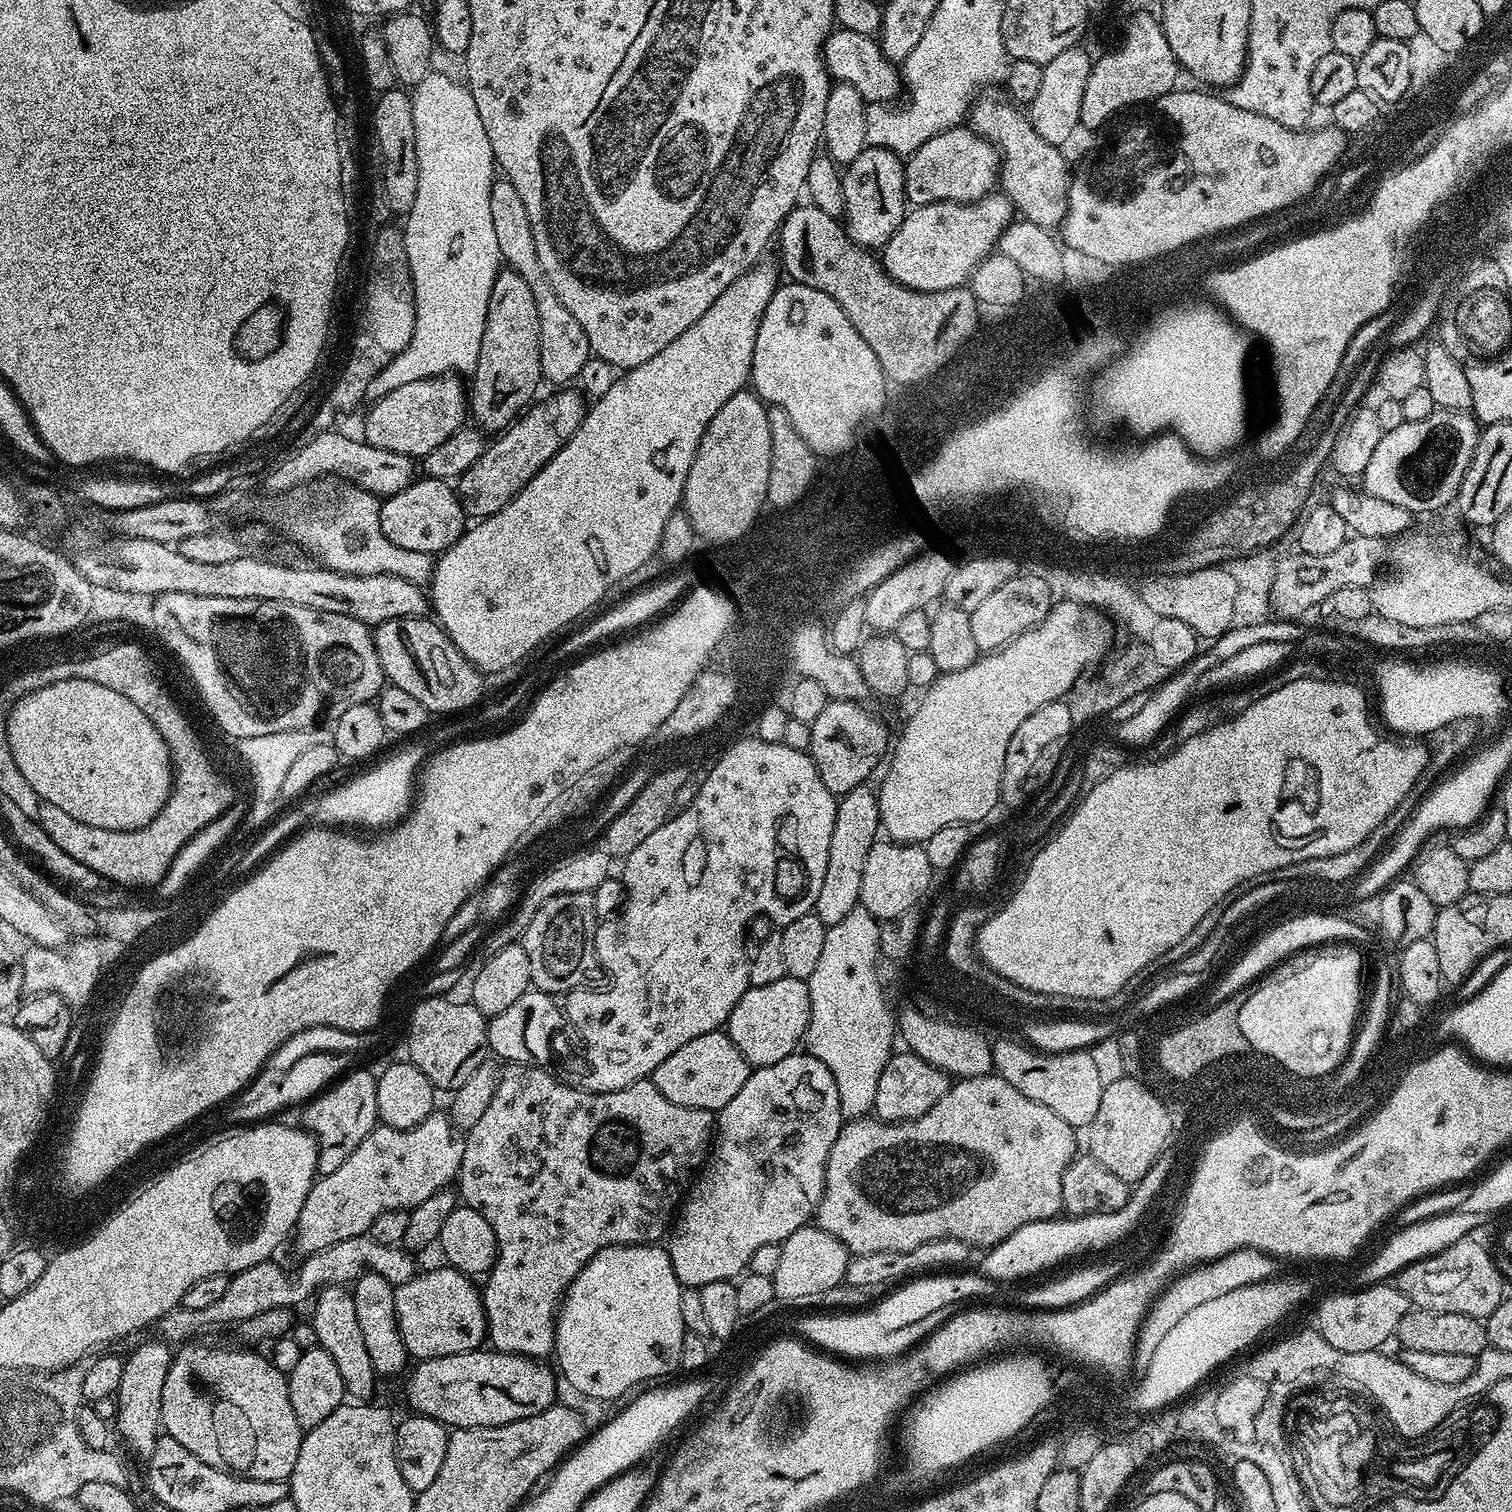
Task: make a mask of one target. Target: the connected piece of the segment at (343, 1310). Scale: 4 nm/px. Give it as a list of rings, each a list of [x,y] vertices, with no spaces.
[[[329,1286],[315,1293],[316,1305],[312,1308],[310,1323],[318,1334],[319,1347],[325,1348],[338,1365],[338,1374],[342,1374],[345,1393],[357,1401],[364,1402],[376,1388],[378,1377],[374,1370],[374,1362],[366,1350],[366,1341],[362,1339],[362,1330],[358,1326],[358,1318],[354,1314],[352,1293],[344,1286]]]

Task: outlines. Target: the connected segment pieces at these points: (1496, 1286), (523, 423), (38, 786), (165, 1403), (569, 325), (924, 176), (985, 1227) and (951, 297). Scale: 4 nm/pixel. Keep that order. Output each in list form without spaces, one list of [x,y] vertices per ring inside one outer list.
[[[1475,1238],[1454,1242],[1440,1253],[1406,1265],[1394,1276],[1394,1287],[1407,1297],[1409,1305],[1426,1312],[1466,1314],[1484,1320],[1505,1299],[1501,1265]]]
[[[560,390],[549,400],[533,403],[515,422],[508,425],[487,445],[477,458],[455,481],[456,496],[465,517],[483,518],[501,512],[509,502],[532,481],[534,474],[562,450],[562,446],[576,433],[584,421],[586,403],[576,392]]]
[[[63,680],[21,696],[8,714],[8,736],[14,762],[37,795],[50,798],[51,804],[86,826],[119,832],[146,826],[174,787],[172,754],[154,722],[118,690],[98,686],[98,682]]]
[[[200,1342],[185,1343],[173,1355],[166,1386],[162,1386],[163,1431],[168,1431],[175,1443],[186,1446],[190,1454],[224,1472],[251,1480],[288,1480],[294,1462],[298,1462],[302,1429],[298,1418],[294,1418],[294,1406],[290,1406],[287,1375],[279,1372],[267,1355],[259,1356],[259,1351],[251,1347],[207,1348],[196,1343]]]
[[[503,178],[493,179],[490,186],[490,218],[494,221],[494,235],[498,241],[500,259],[511,271],[516,272],[530,286],[534,294],[534,306],[538,306],[538,342],[540,343],[540,374],[545,381],[556,386],[568,386],[572,379],[590,361],[588,339],[582,326],[574,319],[574,314],[562,306],[558,294],[544,279],[544,271],[538,262],[538,250],[534,246],[534,230],[530,230],[530,218],[526,218],[526,205],[518,190]]]
[[[957,126],[930,138],[904,165],[904,195],[912,206],[937,204],[949,200],[955,204],[973,204],[989,195],[1000,179],[1000,153],[971,127]]]
[[[995,1074],[986,1076],[965,1076],[957,1079],[948,1089],[948,1093],[933,1106],[929,1112],[913,1120],[889,1122],[879,1118],[861,1118],[848,1120],[843,1125],[834,1142],[830,1146],[830,1154],[826,1162],[824,1175],[824,1196],[816,1207],[815,1223],[822,1230],[829,1232],[848,1247],[849,1253],[878,1254],[879,1252],[909,1252],[914,1246],[922,1246],[931,1240],[940,1240],[943,1236],[952,1236],[956,1240],[966,1242],[969,1246],[989,1250],[996,1244],[1010,1237],[1020,1226],[1032,1220],[1051,1220],[1059,1217],[1064,1207],[1062,1198],[1062,1174],[1072,1165],[1078,1155],[1076,1149],[1077,1129],[1072,1128],[1054,1110],[1026,1098],[1026,1094],[1018,1094],[1010,1082]]]
[[[810,202],[793,208],[782,221],[778,244],[779,240],[780,260],[792,275],[789,277],[797,284],[830,294],[842,306],[854,330],[862,334],[862,342],[874,350],[874,358],[891,383],[920,386],[931,381],[960,356],[967,340],[981,327],[982,313],[971,287],[919,292],[902,286],[888,277],[883,263],[877,257],[875,260],[871,251],[851,240],[837,217],[822,214]]]

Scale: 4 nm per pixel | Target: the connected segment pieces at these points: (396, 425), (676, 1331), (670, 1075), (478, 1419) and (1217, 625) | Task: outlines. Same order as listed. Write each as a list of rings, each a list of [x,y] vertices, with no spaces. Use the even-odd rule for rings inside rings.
[[[445,374],[387,389],[364,420],[364,443],[378,450],[392,450],[394,454],[406,454],[413,458],[428,456],[434,446],[442,446],[450,434],[465,427],[466,388],[460,385],[460,380],[459,375]]]
[[[615,1244],[609,1248],[604,1248],[590,1262],[586,1262],[583,1270],[576,1275],[574,1282],[569,1286],[564,1294],[564,1299],[560,1302],[560,1307],[556,1314],[556,1347],[554,1349],[554,1360],[560,1363],[558,1367],[559,1375],[576,1392],[581,1392],[584,1396],[589,1396],[592,1400],[616,1400],[619,1396],[624,1396],[635,1384],[640,1384],[643,1380],[656,1380],[659,1376],[664,1376],[667,1372],[677,1371],[680,1368],[680,1355],[682,1354],[682,1338],[686,1331],[682,1322],[682,1306],[680,1305],[680,1294],[682,1286],[674,1274],[674,1266],[668,1257],[667,1247],[655,1244]]]
[[[721,1030],[690,1038],[686,1046],[674,1050],[674,1054],[670,1054],[662,1066],[652,1071],[650,1079],[655,1088],[670,1098],[670,1102],[716,1114],[726,1106],[726,1102],[730,1102],[730,1098],[734,1098],[734,1094],[738,1094],[738,1090],[742,1090],[742,1086],[746,1086],[749,1075],[747,1058],[738,1050],[738,1046],[734,1046],[727,1031]]]
[[[477,1350],[474,1352],[463,1352],[462,1354],[450,1354],[442,1358],[430,1358],[429,1360],[421,1360],[407,1373],[408,1381],[404,1384],[404,1396],[408,1399],[408,1404],[413,1413],[421,1416],[429,1416],[434,1418],[439,1424],[447,1426],[449,1429],[455,1430],[458,1428],[493,1428],[494,1426],[502,1426],[509,1424],[515,1420],[525,1420],[527,1416],[533,1416],[539,1412],[545,1412],[547,1408],[552,1407],[557,1403],[558,1396],[556,1396],[556,1380],[558,1384],[558,1376],[555,1371],[552,1372],[547,1368],[547,1363],[541,1362],[539,1359],[531,1356],[519,1356],[513,1352],[497,1352],[495,1350]]]
[[[1200,572],[1196,576],[1176,577],[1175,579],[1156,580],[1148,584],[1145,595],[1148,604],[1162,612],[1166,618],[1182,618],[1186,626],[1190,626],[1201,638],[1217,638],[1228,631],[1225,627],[1232,609],[1233,587],[1232,580],[1223,572]]]

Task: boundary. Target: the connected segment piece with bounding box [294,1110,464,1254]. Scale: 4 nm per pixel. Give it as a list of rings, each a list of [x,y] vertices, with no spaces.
[[[433,1110],[428,1117],[413,1128],[389,1128],[377,1126],[334,1170],[334,1174],[320,1176],[306,1194],[306,1202],[302,1206],[302,1214],[298,1214],[298,1222],[294,1229],[294,1241],[300,1254],[321,1252],[338,1242],[346,1242],[346,1238],[363,1236],[369,1226],[383,1212],[399,1212],[416,1208],[426,1198],[445,1191],[448,1184],[460,1175],[460,1163],[464,1157],[464,1136],[454,1127],[451,1119],[440,1110]]]

